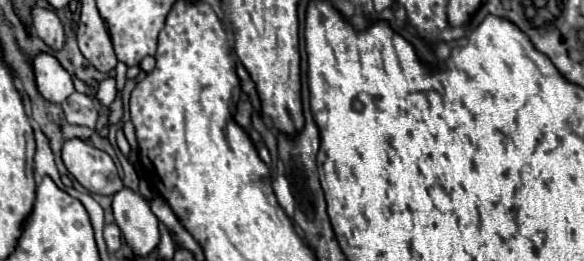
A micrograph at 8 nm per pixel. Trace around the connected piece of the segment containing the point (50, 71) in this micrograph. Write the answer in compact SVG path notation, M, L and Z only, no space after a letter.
M37 53L33 57L33 73L37 91L49 103L63 103L75 91L69 71L51 53Z

